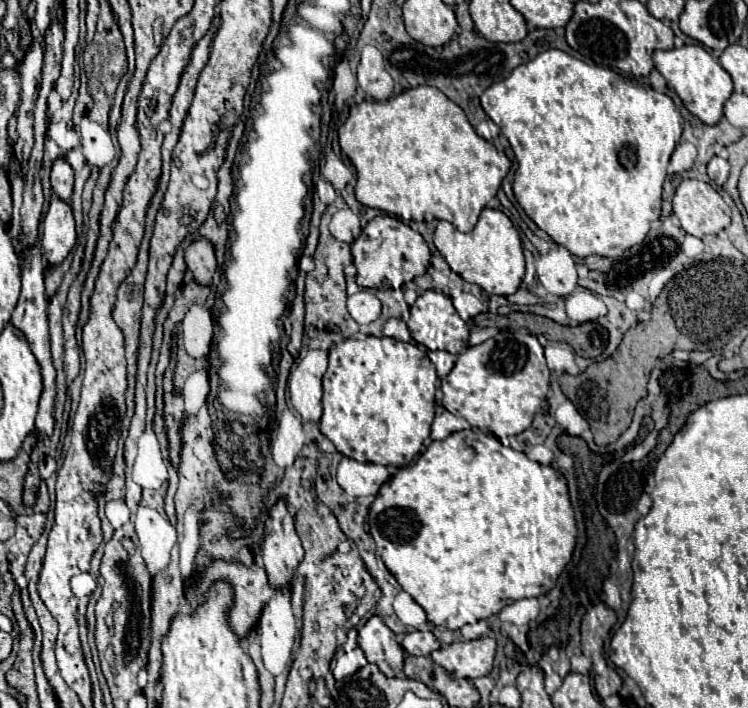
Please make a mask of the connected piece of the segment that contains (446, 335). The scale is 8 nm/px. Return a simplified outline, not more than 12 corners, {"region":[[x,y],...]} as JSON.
{"region":[[426,290],[410,306],[414,342],[460,354],[468,324],[452,300]]}

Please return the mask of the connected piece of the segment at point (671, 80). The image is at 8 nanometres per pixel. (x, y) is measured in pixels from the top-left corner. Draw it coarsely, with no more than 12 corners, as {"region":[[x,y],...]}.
{"region":[[702,46],[654,50],[692,116],[722,118],[732,78]]}

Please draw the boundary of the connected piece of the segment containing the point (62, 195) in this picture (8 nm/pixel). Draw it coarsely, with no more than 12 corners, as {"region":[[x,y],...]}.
{"region":[[64,158],[52,166],[52,194],[70,202],[72,168]]}

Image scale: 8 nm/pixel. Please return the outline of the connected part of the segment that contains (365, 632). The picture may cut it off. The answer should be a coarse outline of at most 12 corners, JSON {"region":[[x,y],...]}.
{"region":[[380,616],[358,630],[358,646],[384,676],[402,674],[404,648]]}

